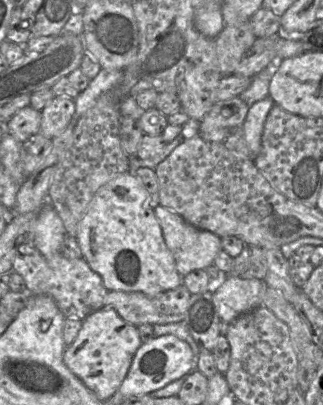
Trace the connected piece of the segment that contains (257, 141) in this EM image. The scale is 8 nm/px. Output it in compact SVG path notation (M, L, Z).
M270 96L255 102L249 107L244 120L244 135L247 146L253 157L261 151L262 133L266 118L275 105Z

